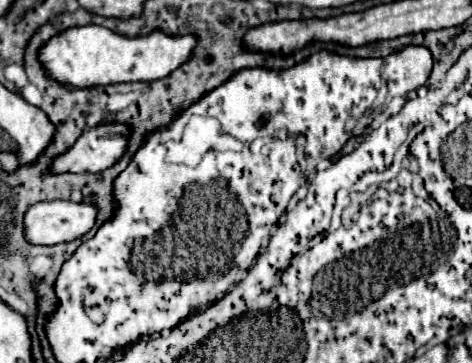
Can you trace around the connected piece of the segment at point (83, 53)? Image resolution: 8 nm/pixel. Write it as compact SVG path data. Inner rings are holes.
M86 25L72 27L56 37L52 37L40 49L40 61L44 63L48 75L70 87L90 87L90 85L110 85L128 81L156 81L168 77L176 67L186 63L196 47L194 35L164 35L154 31L148 37L124 37L106 27Z

